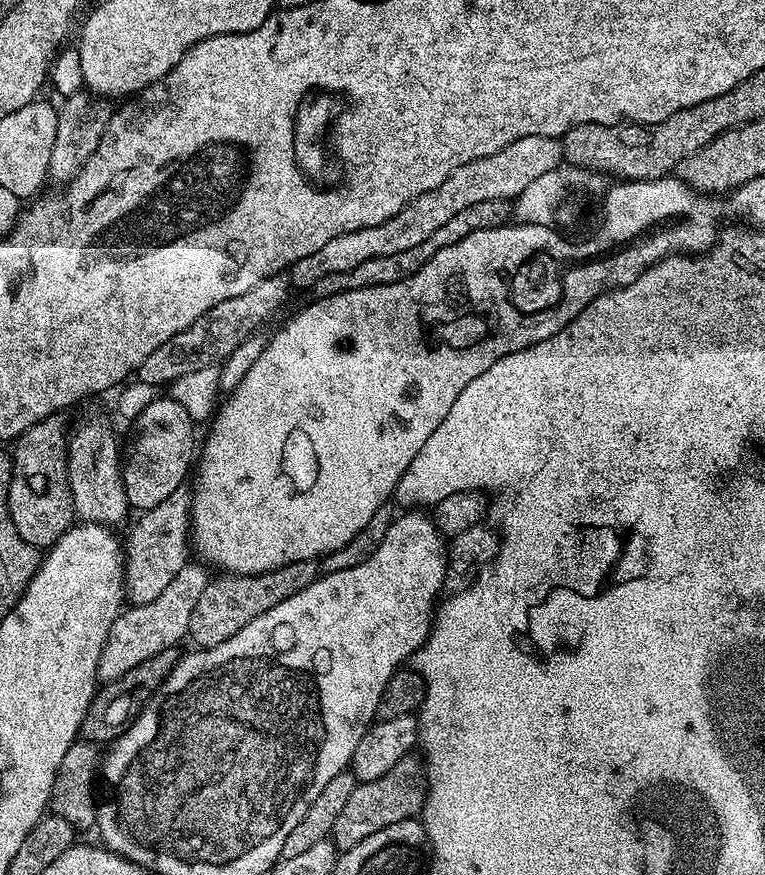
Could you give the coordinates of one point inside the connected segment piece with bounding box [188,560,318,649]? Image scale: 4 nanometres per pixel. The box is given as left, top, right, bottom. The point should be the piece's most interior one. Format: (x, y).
(230, 602)

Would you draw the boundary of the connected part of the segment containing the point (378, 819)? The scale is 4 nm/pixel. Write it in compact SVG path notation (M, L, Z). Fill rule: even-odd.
M409 754L402 757L382 778L374 778L357 783L354 794L350 794L346 806L338 814L338 822L334 822L331 839L337 849L352 848L362 838L370 838L370 834L378 834L378 830L386 830L386 826L394 826L394 822L402 822L419 817L424 811L424 797L428 795L428 773L423 759Z

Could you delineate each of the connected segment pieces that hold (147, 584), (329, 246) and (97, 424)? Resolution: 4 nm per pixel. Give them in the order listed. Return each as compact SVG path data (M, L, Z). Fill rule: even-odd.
M187 487L174 490L164 502L145 511L132 528L124 548L124 574L126 596L132 604L154 602L166 586L170 586L174 574L182 570L190 560L190 533L192 531L192 494Z
M527 136L518 138L518 142L510 142L498 152L486 158L478 158L474 162L466 162L466 166L458 166L442 186L414 198L394 218L386 218L378 226L366 226L354 230L350 234L342 234L338 238L330 238L322 250L314 250L306 258L302 258L290 269L290 284L293 289L315 289L316 283L324 276L349 272L354 266L362 266L370 258L386 258L399 254L401 250L410 250L426 242L434 230L450 222L454 214L466 210L466 206L475 206L477 202L486 202L489 198L502 198L515 201L516 197L526 190L526 186L538 179L541 174L561 167L565 159L563 143L554 136Z
M88 416L68 438L68 481L74 498L76 516L90 524L116 526L130 512L127 492L124 489L122 452L116 449L116 436L104 416Z

